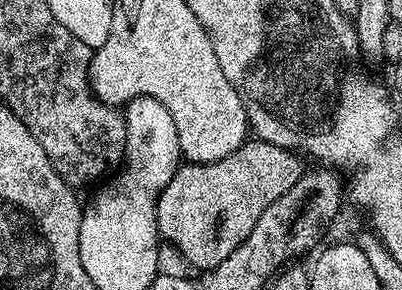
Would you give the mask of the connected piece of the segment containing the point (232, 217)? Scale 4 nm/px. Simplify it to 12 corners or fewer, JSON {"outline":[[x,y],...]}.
{"outline":[[251,138],[179,166],[158,194],[158,234],[214,270],[303,160]]}

